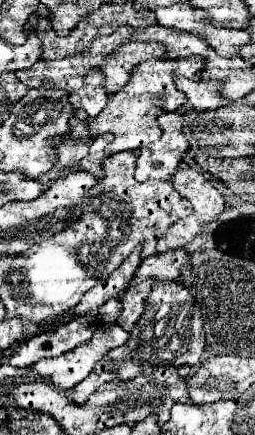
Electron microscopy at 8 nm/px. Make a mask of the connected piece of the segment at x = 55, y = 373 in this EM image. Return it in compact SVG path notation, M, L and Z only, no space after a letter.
M106 324L104 330L96 330L96 334L76 350L62 354L58 358L46 358L34 364L34 370L42 378L50 378L52 384L60 390L70 390L78 382L82 382L96 366L96 362L108 354L108 350L124 344L128 340L128 332L120 330L118 324Z

